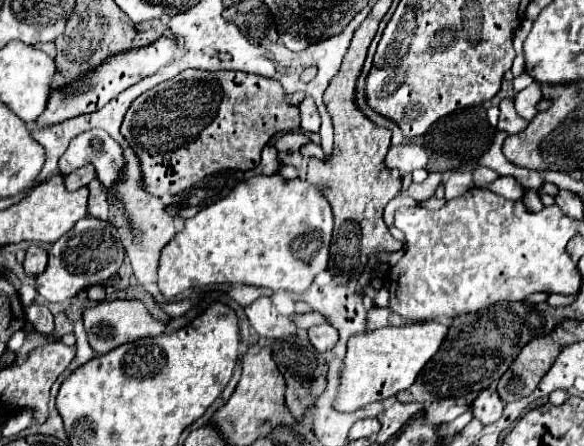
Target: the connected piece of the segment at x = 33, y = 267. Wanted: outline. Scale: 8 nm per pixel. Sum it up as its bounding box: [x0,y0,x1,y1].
[25,245,49,275]

